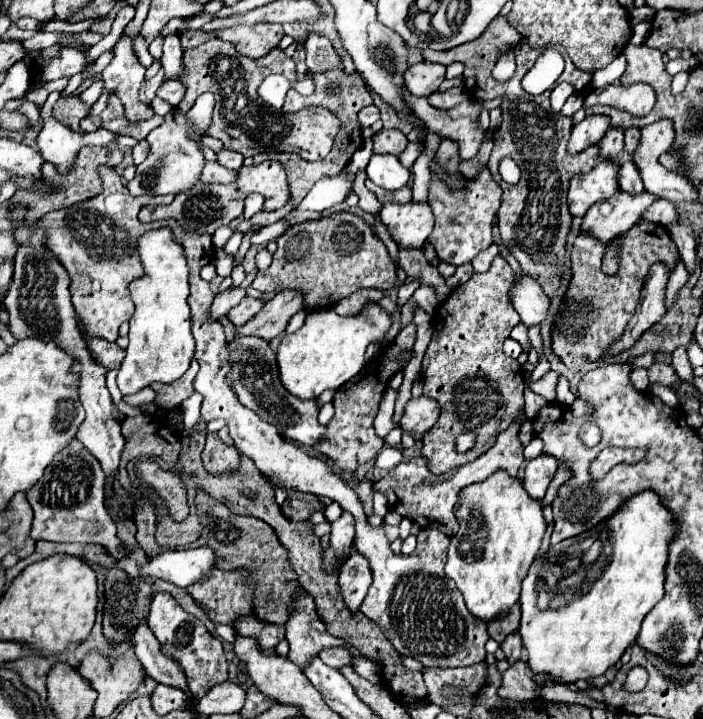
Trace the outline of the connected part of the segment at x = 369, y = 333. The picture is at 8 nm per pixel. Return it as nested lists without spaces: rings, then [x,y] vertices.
[[[366,301],[356,315],[346,317],[334,313],[332,309],[310,313],[296,333],[284,335],[276,351],[284,387],[300,399],[312,399],[326,389],[338,389],[364,367],[364,353],[370,343],[376,343],[380,349],[388,345],[386,333],[390,327],[390,313],[374,301]]]

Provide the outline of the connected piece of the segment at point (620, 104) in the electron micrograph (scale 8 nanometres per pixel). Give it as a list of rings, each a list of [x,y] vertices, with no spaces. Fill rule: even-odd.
[[[638,83],[638,85],[606,85],[600,89],[592,89],[586,99],[584,107],[590,105],[614,105],[622,111],[628,111],[632,115],[646,115],[656,105],[656,93],[650,85]]]

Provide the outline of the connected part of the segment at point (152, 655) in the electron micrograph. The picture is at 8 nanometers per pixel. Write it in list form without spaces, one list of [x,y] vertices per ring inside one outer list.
[[[146,619],[140,621],[140,625],[136,625],[136,633],[132,633],[132,641],[136,645],[136,655],[142,661],[148,677],[156,679],[158,683],[166,683],[166,685],[180,687],[180,689],[188,691],[184,673],[178,669],[178,665],[174,665],[162,653],[160,641],[156,641],[154,633],[148,629]]]

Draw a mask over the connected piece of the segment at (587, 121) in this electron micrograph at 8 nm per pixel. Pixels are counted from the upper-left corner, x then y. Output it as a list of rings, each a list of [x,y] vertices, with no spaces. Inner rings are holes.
[[[586,115],[584,121],[574,125],[574,129],[572,129],[570,143],[568,143],[568,153],[580,153],[582,149],[598,143],[604,137],[606,129],[610,129],[608,117],[604,117],[604,115]]]

